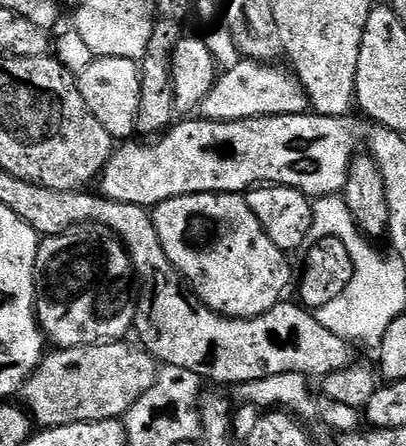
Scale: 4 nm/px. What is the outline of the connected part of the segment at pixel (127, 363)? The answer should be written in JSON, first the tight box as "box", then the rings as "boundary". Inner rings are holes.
{"box":[21,340,160,430],"boundary":[[[119,340],[67,350],[51,349],[22,385],[21,405],[39,427],[48,430],[81,422],[121,419],[153,386],[160,369],[152,355],[137,345],[126,347],[126,344]]]}

